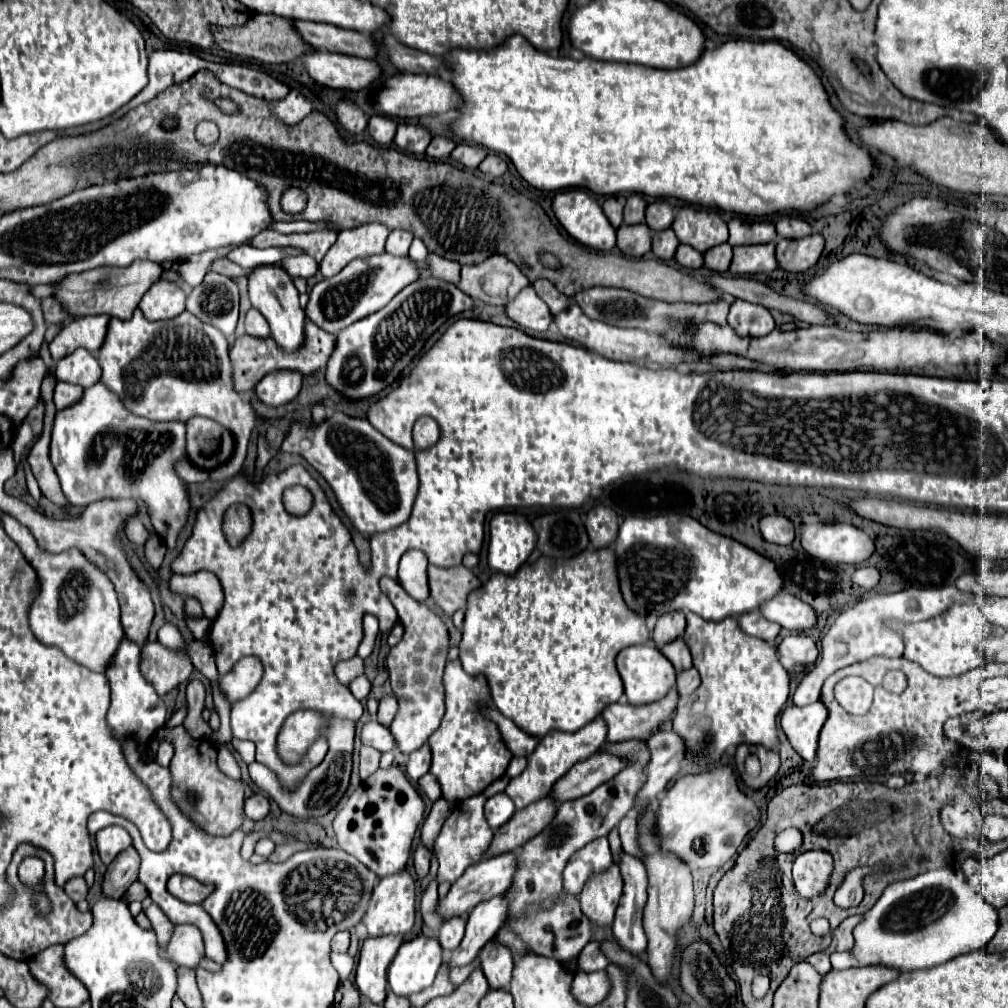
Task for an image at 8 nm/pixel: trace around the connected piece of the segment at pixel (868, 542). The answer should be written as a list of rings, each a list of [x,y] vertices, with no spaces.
[[[816,523],[802,529],[802,547],[830,563],[864,563],[874,553],[874,539],[850,523]]]

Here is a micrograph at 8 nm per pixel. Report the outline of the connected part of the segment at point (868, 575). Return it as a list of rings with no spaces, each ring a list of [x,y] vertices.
[[[860,567],[860,569],[854,571],[852,581],[856,585],[860,585],[862,589],[870,591],[870,589],[874,589],[880,583],[880,571],[876,567]]]

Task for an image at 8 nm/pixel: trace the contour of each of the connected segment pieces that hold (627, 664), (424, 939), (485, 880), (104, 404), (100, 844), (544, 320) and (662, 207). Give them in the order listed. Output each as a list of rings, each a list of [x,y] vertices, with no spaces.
[[[632,645],[620,651],[616,657],[618,673],[624,681],[624,695],[630,705],[648,705],[662,699],[676,685],[674,665],[652,645]]]
[[[418,935],[404,941],[388,969],[388,985],[396,995],[410,997],[432,985],[442,965],[442,947],[438,937]]]
[[[504,853],[504,855],[496,855],[496,857],[490,857],[490,859],[480,859],[478,863],[470,865],[464,875],[452,883],[448,895],[444,899],[438,899],[438,915],[448,921],[452,917],[458,917],[458,915],[466,915],[470,913],[478,903],[482,901],[488,901],[500,893],[504,893],[504,889],[508,889],[508,885],[512,883],[512,877],[514,877],[514,867],[516,867],[516,855],[514,853]]]
[[[96,383],[88,389],[84,389],[84,395],[76,405],[70,405],[68,409],[62,409],[56,413],[54,429],[52,429],[52,443],[50,443],[50,459],[52,465],[60,477],[62,491],[70,505],[84,507],[92,501],[100,501],[106,497],[130,497],[130,499],[142,499],[148,503],[150,519],[160,535],[160,539],[174,547],[180,529],[186,523],[190,501],[186,483],[174,473],[174,463],[178,459],[186,457],[186,427],[184,423],[154,423],[144,417],[132,415],[120,397],[110,391],[104,383]]]
[[[104,827],[96,833],[96,847],[104,865],[110,865],[112,859],[132,845],[132,837],[122,827]]]
[[[526,287],[514,301],[506,305],[506,315],[522,329],[530,329],[530,331],[546,331],[548,325],[552,323],[550,309],[534,293],[532,287]]]
[[[654,201],[646,207],[646,225],[652,231],[664,231],[672,225],[674,211],[666,201]]]

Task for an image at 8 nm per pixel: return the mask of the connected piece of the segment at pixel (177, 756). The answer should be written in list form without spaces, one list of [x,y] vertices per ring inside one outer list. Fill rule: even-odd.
[[[182,725],[178,727],[160,727],[154,737],[158,741],[168,741],[174,747],[174,757],[170,761],[170,775],[172,775],[172,789],[170,799],[174,803],[184,803],[180,811],[196,823],[200,829],[204,829],[210,835],[228,835],[242,825],[242,807],[244,807],[244,787],[242,781],[234,781],[226,777],[218,765],[216,765],[216,749],[206,739],[192,739],[188,737],[186,729]],[[188,791],[198,793],[198,803],[192,805],[186,797]]]

